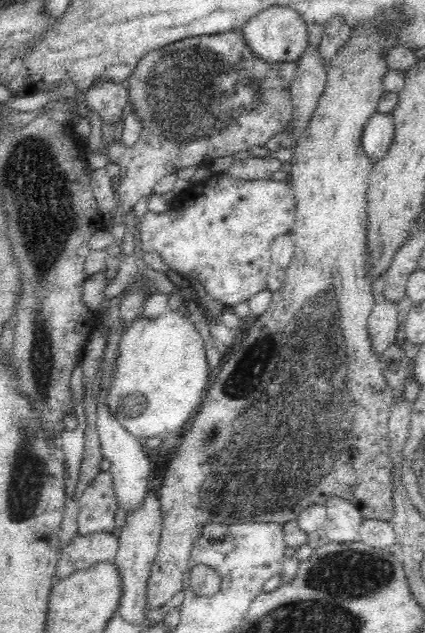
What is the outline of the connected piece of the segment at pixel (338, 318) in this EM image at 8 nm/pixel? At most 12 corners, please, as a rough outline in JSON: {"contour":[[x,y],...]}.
{"contour":[[356,26],[288,183],[282,286],[180,433],[147,611],[208,523],[393,516]]}

